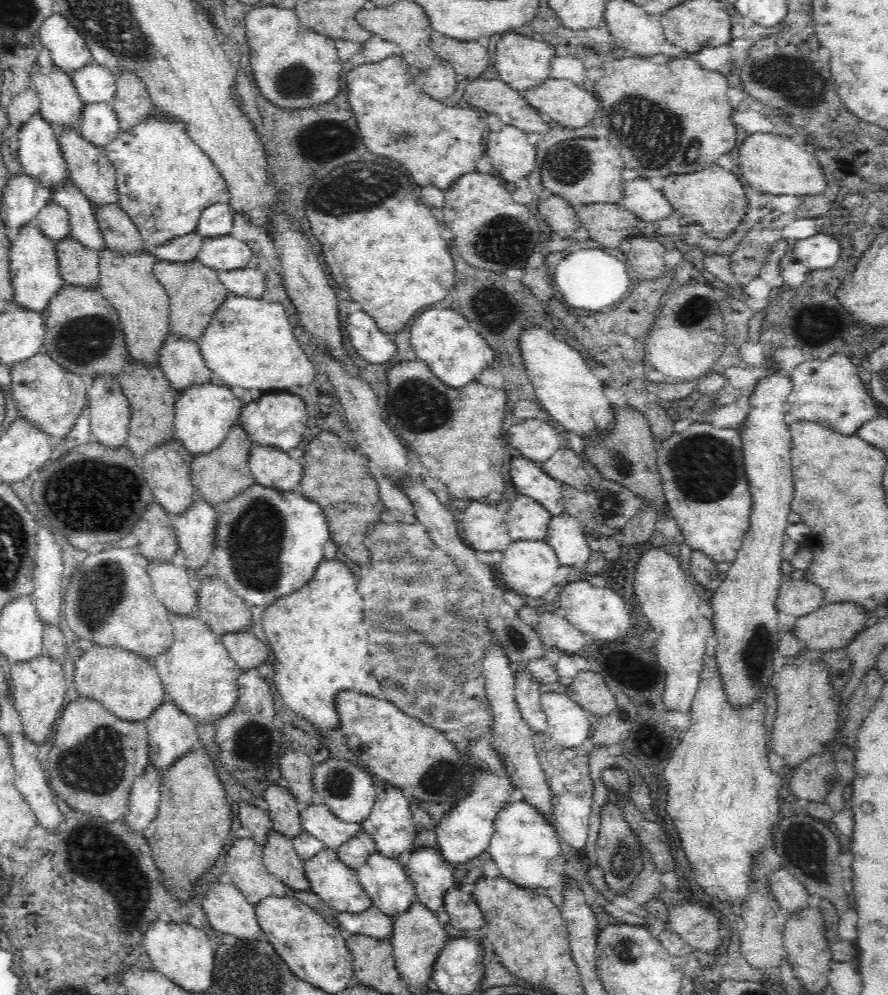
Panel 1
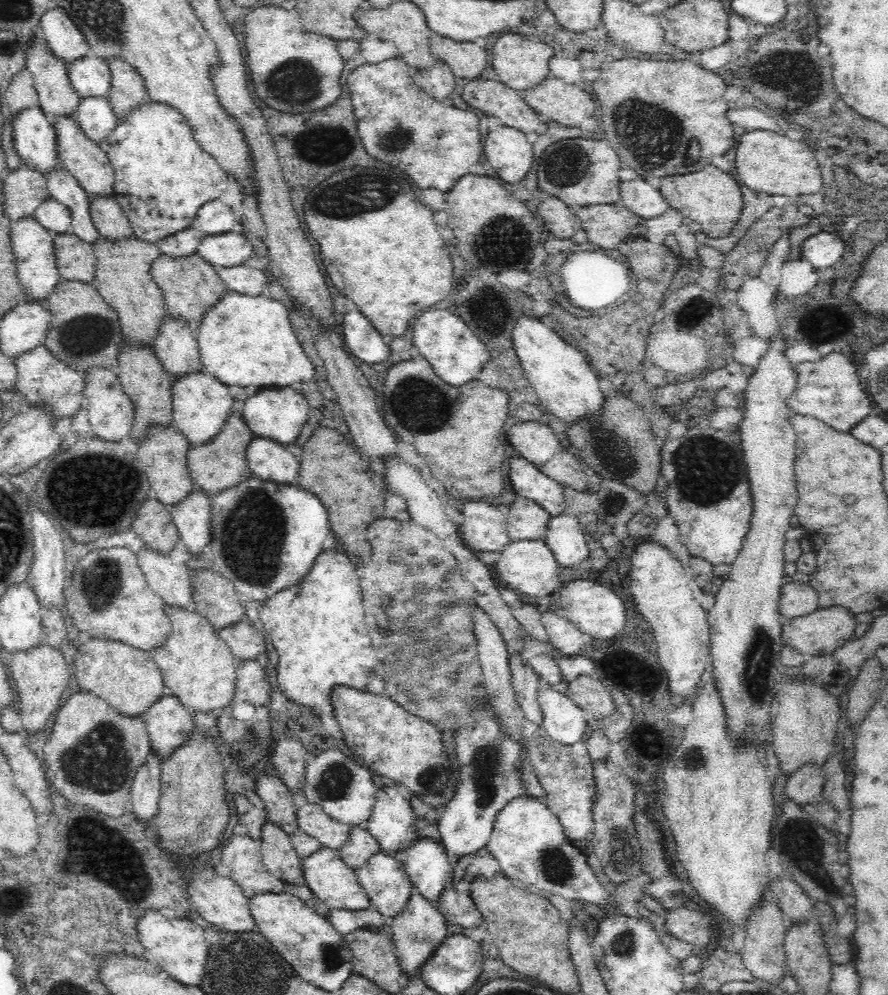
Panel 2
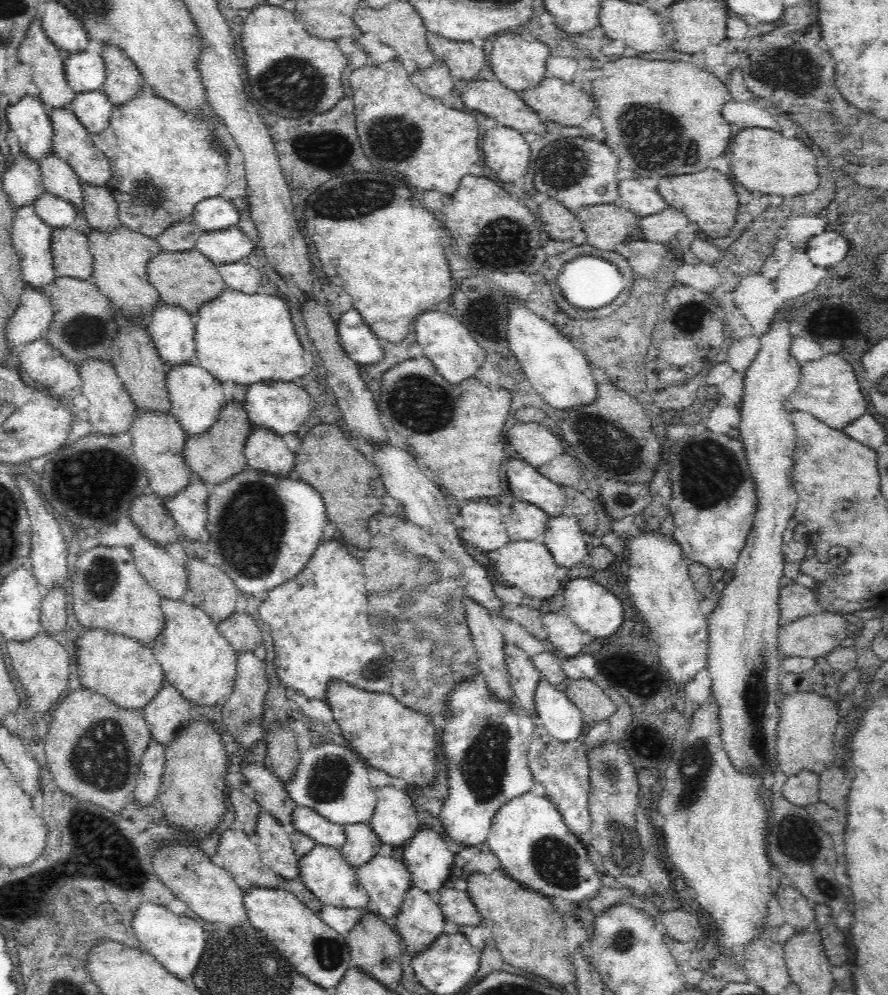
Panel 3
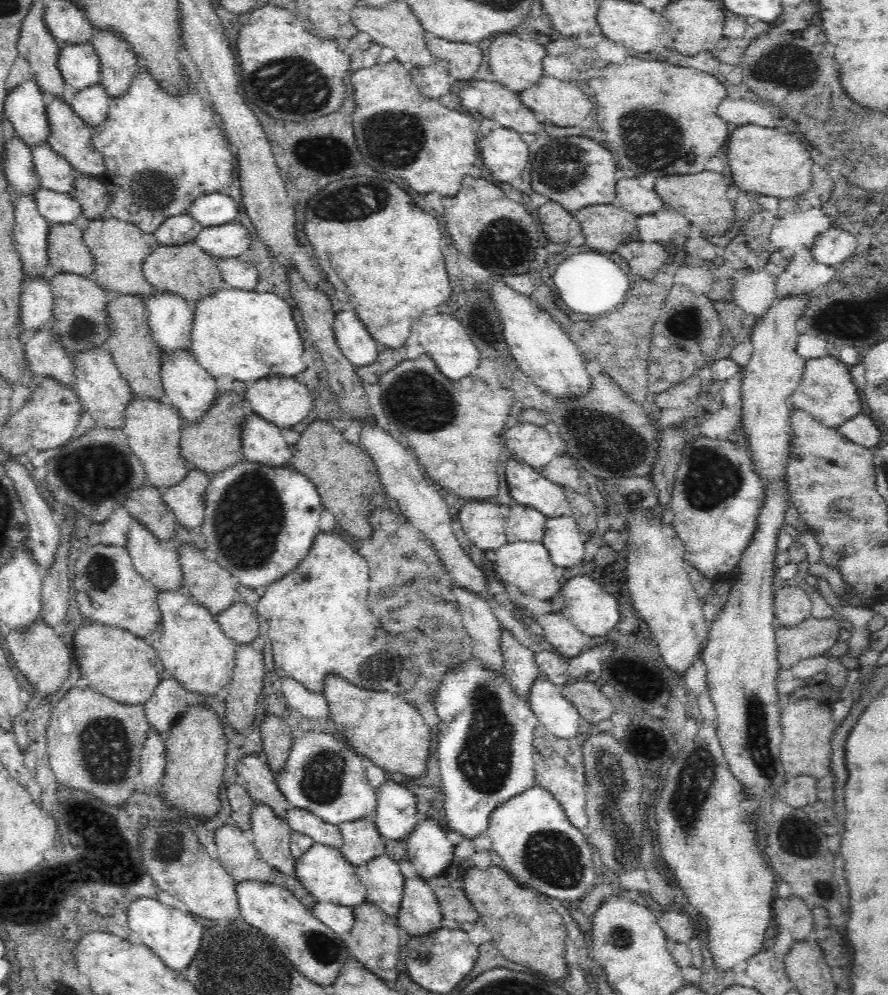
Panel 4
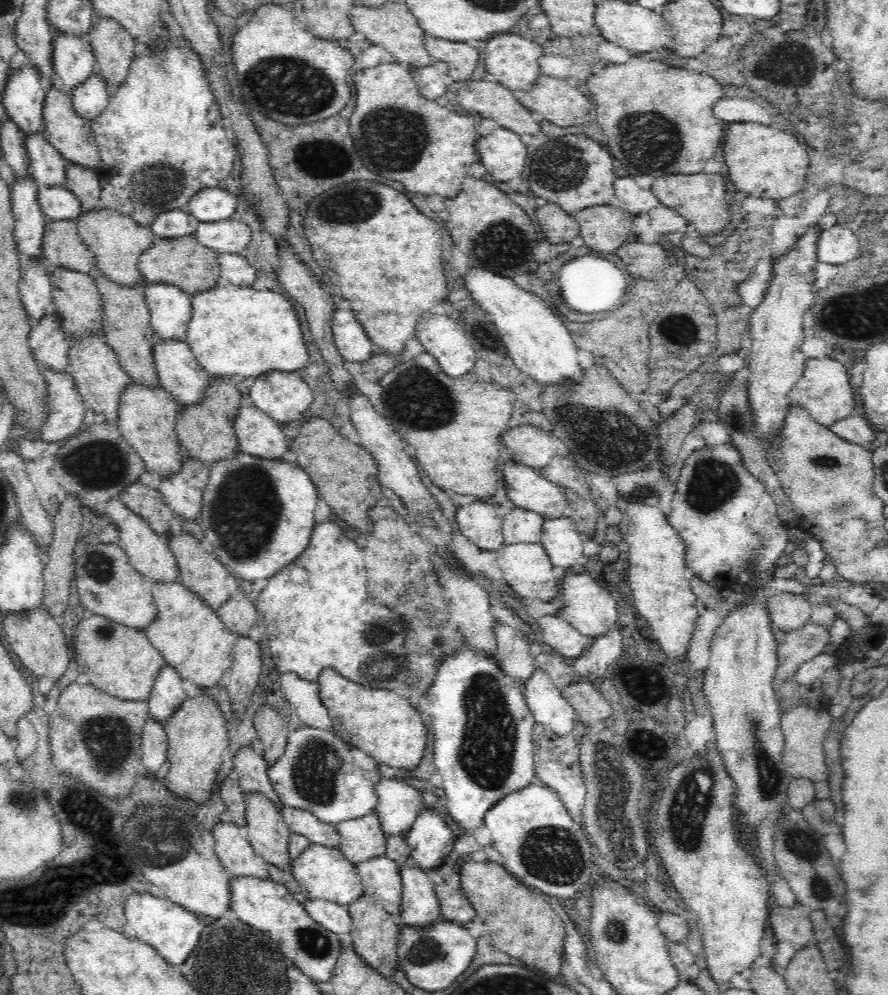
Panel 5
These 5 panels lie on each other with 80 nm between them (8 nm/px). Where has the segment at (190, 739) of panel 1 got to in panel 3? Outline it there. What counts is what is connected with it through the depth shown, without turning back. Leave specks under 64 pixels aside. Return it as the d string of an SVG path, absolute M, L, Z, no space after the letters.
M165 681L158 694L143 708L153 740L168 745L176 732L190 722L190 705L175 686Z

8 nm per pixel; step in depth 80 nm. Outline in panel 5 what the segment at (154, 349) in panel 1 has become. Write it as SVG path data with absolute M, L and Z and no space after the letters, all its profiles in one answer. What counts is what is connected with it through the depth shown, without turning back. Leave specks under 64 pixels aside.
M104 206L81 211L73 220L76 221L79 235L85 245L95 254L96 265L101 274L117 284L131 286L144 279L139 271L140 256L155 242L156 236L149 226L140 225L127 214L121 214L117 209L108 209Z

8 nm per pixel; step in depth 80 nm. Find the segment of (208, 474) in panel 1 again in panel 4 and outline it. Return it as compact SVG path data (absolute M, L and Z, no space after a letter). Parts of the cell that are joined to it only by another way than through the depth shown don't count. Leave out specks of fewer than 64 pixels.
M234 390L220 392L218 401L207 410L206 416L194 425L183 424L181 429L181 455L189 465L205 473L220 473L232 465L243 460L241 442L243 441L242 428L246 420L244 410L241 409L243 396Z

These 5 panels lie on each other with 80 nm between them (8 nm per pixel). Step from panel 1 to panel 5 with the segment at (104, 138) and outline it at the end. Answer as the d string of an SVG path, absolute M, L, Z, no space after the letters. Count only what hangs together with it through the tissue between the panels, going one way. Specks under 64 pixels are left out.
M94 72L84 82L72 87L71 99L76 112L87 120L100 116L109 102L104 78Z

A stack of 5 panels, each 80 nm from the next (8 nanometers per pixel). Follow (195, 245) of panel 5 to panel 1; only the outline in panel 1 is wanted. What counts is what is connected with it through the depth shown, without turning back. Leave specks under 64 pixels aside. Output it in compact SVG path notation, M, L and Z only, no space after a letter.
M197 258L188 264L172 264L160 260L153 266L153 275L164 286L169 300L171 300L170 327L172 335L176 339L199 343L206 333L214 313L220 309L230 294L219 279L217 271L202 266Z

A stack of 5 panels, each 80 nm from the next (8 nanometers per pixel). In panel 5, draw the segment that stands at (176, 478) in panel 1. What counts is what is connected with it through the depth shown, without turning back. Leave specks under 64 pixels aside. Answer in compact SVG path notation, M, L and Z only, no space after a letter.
M130 379L124 386L123 394L120 394L116 426L123 438L141 456L145 470L158 472L161 478L175 474L182 468L185 454L175 432L179 407L178 402L160 383L147 386Z

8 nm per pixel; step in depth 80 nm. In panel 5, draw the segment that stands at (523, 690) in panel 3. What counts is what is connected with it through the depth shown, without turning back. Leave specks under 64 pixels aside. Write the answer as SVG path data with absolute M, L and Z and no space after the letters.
M494 620L494 637L496 637L495 659L500 668L521 684L532 676L537 666L535 660L528 653L530 641L519 630Z

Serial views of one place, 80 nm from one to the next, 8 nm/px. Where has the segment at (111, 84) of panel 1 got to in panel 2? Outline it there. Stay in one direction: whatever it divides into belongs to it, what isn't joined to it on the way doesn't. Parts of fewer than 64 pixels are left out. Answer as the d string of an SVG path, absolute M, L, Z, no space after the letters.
M95 53L79 58L68 66L68 76L75 92L81 97L107 97L110 91L110 67L107 60Z

